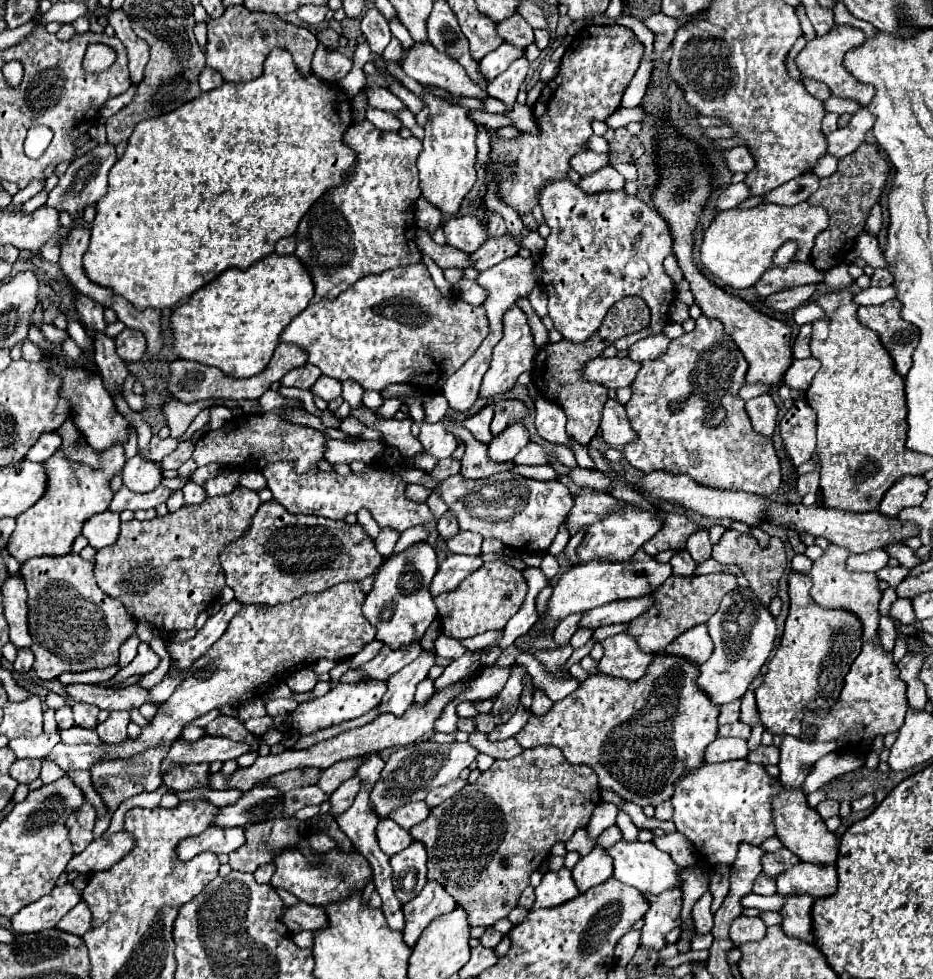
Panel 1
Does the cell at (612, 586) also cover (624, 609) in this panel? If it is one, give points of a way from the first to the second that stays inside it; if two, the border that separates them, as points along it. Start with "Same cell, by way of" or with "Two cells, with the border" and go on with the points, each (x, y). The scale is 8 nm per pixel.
Two cells, with the border (584, 613), (588, 612), (589, 610), (598, 608), (599, 606), (610, 604), (611, 602), (642, 598), (643, 596), (648, 596), (649, 594), (652, 594)

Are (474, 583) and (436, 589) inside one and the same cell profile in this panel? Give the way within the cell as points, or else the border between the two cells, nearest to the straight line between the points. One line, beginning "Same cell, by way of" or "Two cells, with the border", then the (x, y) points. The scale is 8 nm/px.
Two cells, with the border (433, 597), (455, 590), (459, 582), (462, 582), (471, 572), (481, 568), (484, 563)

